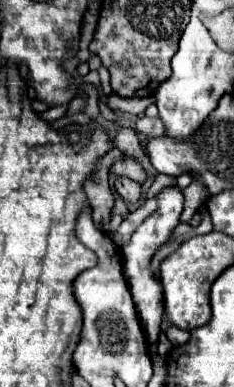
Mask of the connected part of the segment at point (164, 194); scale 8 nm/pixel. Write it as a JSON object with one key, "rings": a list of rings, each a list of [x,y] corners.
{"rings":[[[169,187],[169,189],[163,189],[159,195],[159,209],[155,213],[151,213],[139,227],[137,231],[133,233],[131,237],[131,243],[123,247],[123,261],[125,261],[125,277],[127,277],[127,283],[129,283],[129,291],[133,295],[133,301],[135,301],[135,307],[139,311],[139,317],[141,317],[141,323],[143,323],[143,329],[147,333],[147,341],[151,345],[151,353],[157,355],[157,339],[159,339],[159,333],[161,333],[161,321],[163,321],[163,313],[165,313],[165,305],[163,305],[163,293],[161,293],[161,283],[157,281],[157,277],[153,275],[151,271],[151,259],[155,255],[155,251],[171,239],[177,223],[179,223],[179,217],[181,217],[181,211],[183,211],[183,193],[177,189],[177,187]]]}

